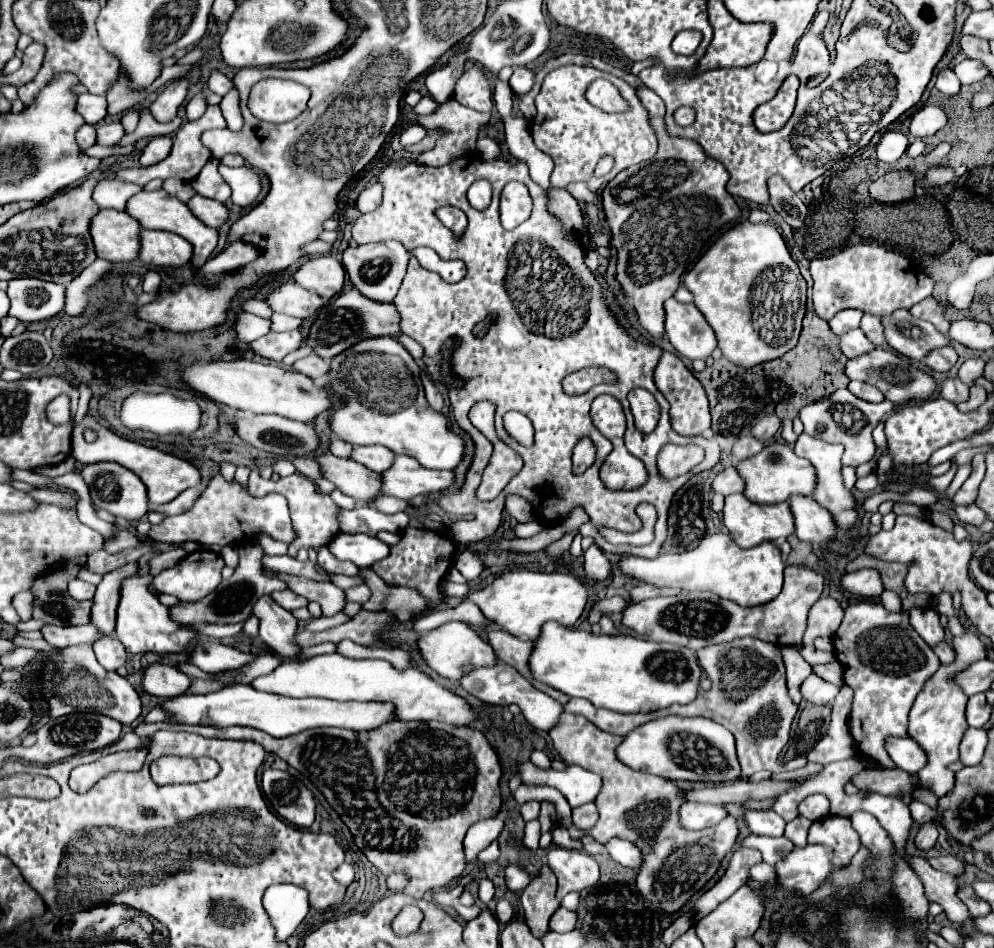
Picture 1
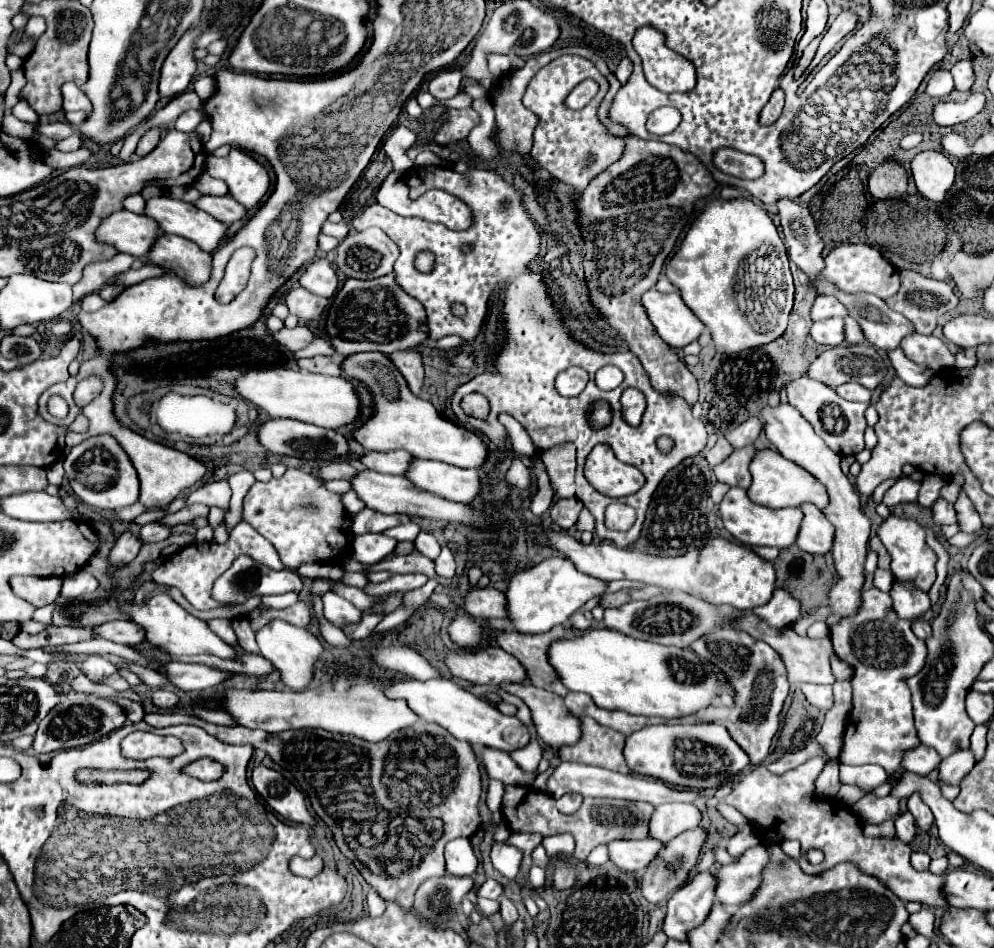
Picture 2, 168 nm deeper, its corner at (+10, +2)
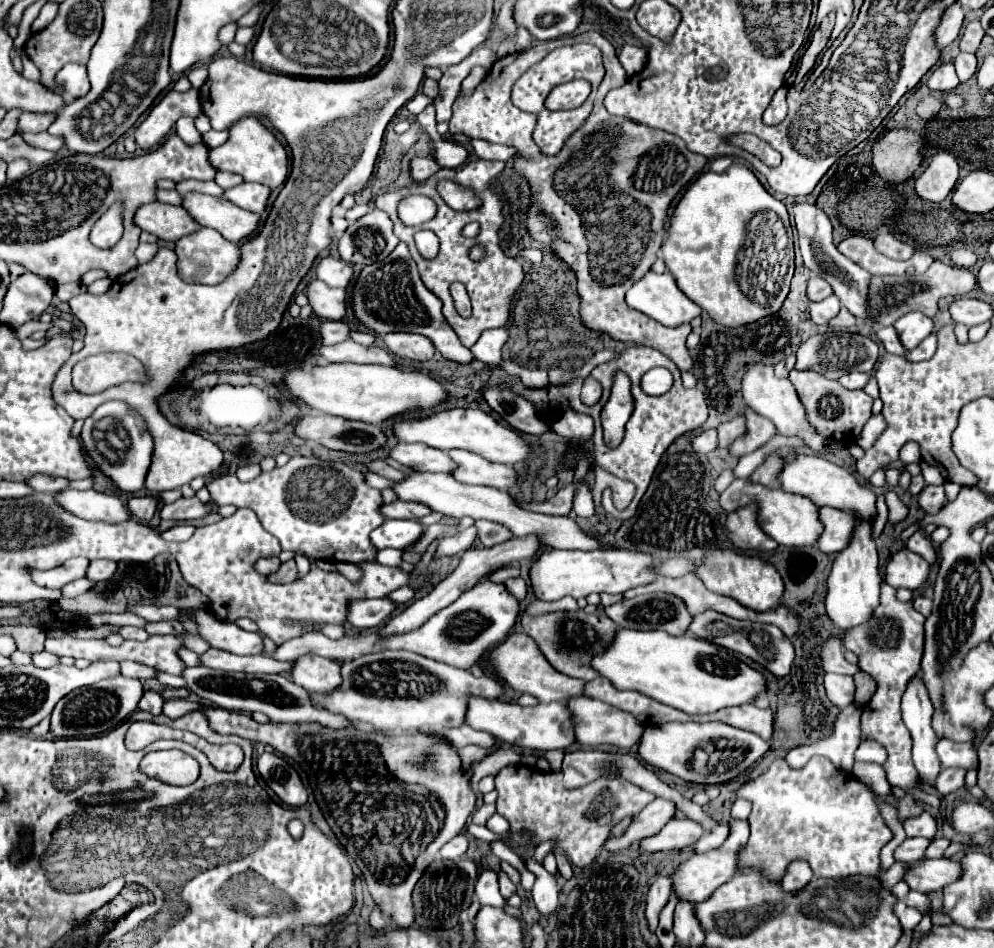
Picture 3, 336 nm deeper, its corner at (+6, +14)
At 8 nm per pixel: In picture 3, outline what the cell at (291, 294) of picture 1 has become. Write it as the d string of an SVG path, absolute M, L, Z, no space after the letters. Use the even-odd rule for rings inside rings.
M312 280L306 290L312 312L324 320L340 320L346 314L348 296L342 288L330 288L320 280Z

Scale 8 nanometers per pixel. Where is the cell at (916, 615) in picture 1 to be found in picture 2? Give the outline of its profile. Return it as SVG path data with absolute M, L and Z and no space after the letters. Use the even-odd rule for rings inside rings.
M894 578L894 582L892 582L890 598L892 598L894 610L900 618L918 620L930 608L928 592L912 586L912 582L900 582L898 578Z

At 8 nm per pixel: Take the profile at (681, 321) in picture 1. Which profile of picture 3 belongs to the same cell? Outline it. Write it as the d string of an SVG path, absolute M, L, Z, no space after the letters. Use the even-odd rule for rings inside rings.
M650 270L626 292L626 302L630 308L636 308L670 328L688 324L702 314L702 308L676 286L670 272L654 274Z

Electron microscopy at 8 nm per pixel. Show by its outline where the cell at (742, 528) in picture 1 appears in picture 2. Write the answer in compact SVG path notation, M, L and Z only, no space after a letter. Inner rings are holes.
M734 486L726 492L722 504L720 504L720 516L724 522L724 528L742 544L746 546L774 546L774 548L788 548L792 544L796 544L796 534L800 530L800 522L802 522L802 510L800 508L766 508L760 504L754 504L746 490L740 486Z

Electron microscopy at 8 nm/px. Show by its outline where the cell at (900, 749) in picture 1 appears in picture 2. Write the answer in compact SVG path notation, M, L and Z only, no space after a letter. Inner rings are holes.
M918 746L914 750L908 750L904 754L904 760L902 760L902 766L904 770L908 772L914 772L914 774L920 774L920 776L928 776L932 770L936 770L940 766L942 758L936 750L932 750L930 746Z

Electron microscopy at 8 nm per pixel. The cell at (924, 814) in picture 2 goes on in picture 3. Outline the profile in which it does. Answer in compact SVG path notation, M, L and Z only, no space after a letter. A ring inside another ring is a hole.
M920 676L912 678L912 682L908 684L902 696L902 718L914 740L912 756L914 756L914 766L920 774L920 782L934 786L942 770L940 760L934 752L934 744L938 742L938 736L930 726L932 702L928 698L924 684L920 682Z

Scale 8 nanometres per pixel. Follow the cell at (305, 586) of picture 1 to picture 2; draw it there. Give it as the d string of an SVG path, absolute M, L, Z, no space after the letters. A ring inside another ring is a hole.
M328 592L328 594L322 596L322 602L324 602L324 616L336 628L342 628L342 626L348 626L348 624L358 624L364 616L362 610L358 610L354 604L350 604L348 600L344 600L338 594Z

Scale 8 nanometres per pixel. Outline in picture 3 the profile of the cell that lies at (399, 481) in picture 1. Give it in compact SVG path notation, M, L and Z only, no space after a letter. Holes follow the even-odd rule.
M448 450L448 456L454 462L452 476L462 484L482 484L498 490L506 490L516 482L516 472L506 464L494 464L478 454L464 450Z

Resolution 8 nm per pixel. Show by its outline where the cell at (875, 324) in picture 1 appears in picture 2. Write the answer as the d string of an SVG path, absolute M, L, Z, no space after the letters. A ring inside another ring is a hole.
M844 318L844 338L846 338L846 342L848 344L860 344L860 342L864 342L864 334L862 334L862 330L860 330L860 326L852 320L852 318Z

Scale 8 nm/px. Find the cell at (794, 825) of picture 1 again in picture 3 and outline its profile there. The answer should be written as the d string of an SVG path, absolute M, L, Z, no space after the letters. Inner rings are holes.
M794 860L786 868L786 874L782 878L782 884L784 884L784 890L792 892L792 890L798 890L800 886L804 886L810 880L812 880L810 864L806 864L804 860Z

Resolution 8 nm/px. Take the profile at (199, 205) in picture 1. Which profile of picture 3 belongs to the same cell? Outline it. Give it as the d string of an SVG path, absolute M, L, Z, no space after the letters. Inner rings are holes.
M242 182L240 186L228 188L224 192L226 200L234 202L236 206L240 206L240 208L244 208L248 212L256 212L256 214L260 214L266 208L268 196L270 196L270 190L266 186L248 184L248 182Z

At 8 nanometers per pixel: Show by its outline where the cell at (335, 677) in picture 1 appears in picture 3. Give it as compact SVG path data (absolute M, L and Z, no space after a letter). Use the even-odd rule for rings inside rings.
M470 696L468 710L466 710L466 724L472 726L474 730L482 730L496 736L500 742L506 742L510 746L524 748L524 750L536 750L536 752L566 750L574 742L568 708L560 702L550 702L550 704L540 702L536 706L524 708L514 702Z

